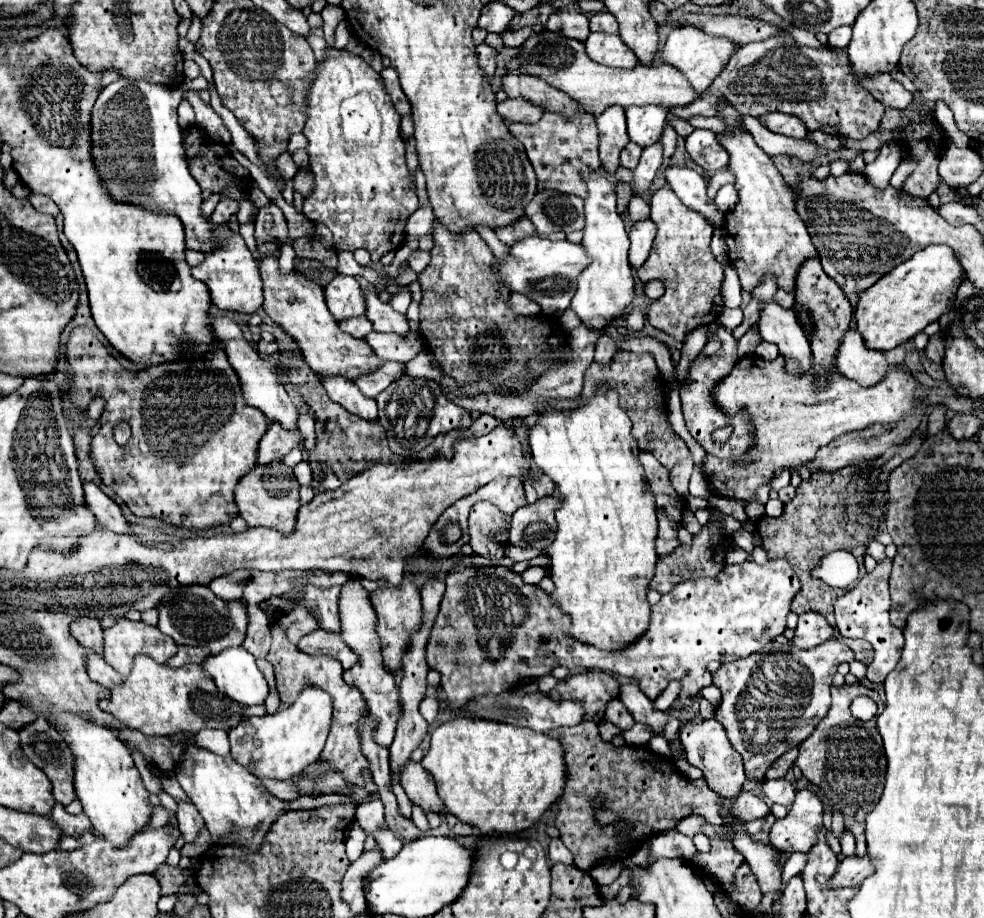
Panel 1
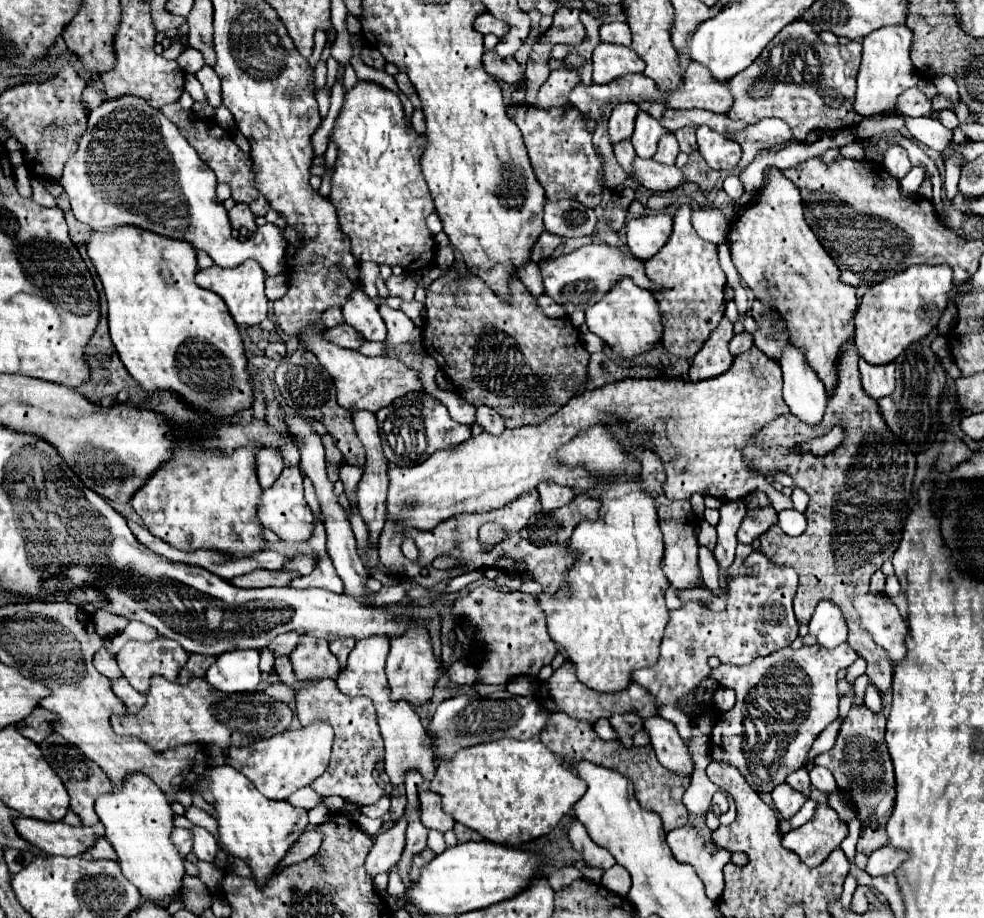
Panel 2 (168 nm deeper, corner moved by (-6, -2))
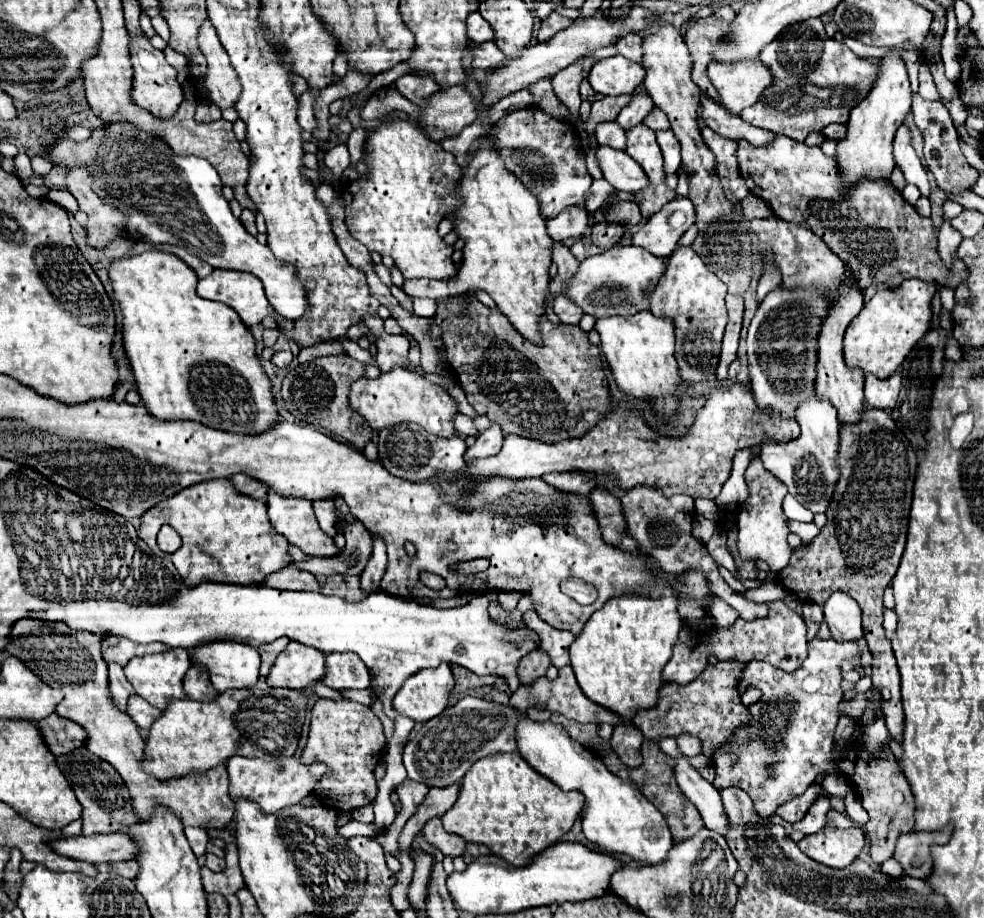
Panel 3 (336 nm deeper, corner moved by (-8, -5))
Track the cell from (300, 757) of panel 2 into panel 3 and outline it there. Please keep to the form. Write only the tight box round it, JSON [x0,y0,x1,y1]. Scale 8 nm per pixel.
[226,755,326,813]

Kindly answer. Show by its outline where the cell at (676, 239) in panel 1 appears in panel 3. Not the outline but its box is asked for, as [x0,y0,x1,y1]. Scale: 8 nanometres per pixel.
[650,245,726,383]

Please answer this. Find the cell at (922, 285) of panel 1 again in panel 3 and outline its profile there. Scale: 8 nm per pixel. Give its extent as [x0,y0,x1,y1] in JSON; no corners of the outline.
[844,279,936,379]

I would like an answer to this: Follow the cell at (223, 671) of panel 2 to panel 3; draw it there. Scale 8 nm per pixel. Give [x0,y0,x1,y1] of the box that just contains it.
[192,641,260,691]

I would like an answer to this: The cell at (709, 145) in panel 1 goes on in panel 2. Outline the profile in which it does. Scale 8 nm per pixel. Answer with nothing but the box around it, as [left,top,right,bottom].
[696,126,742,170]

